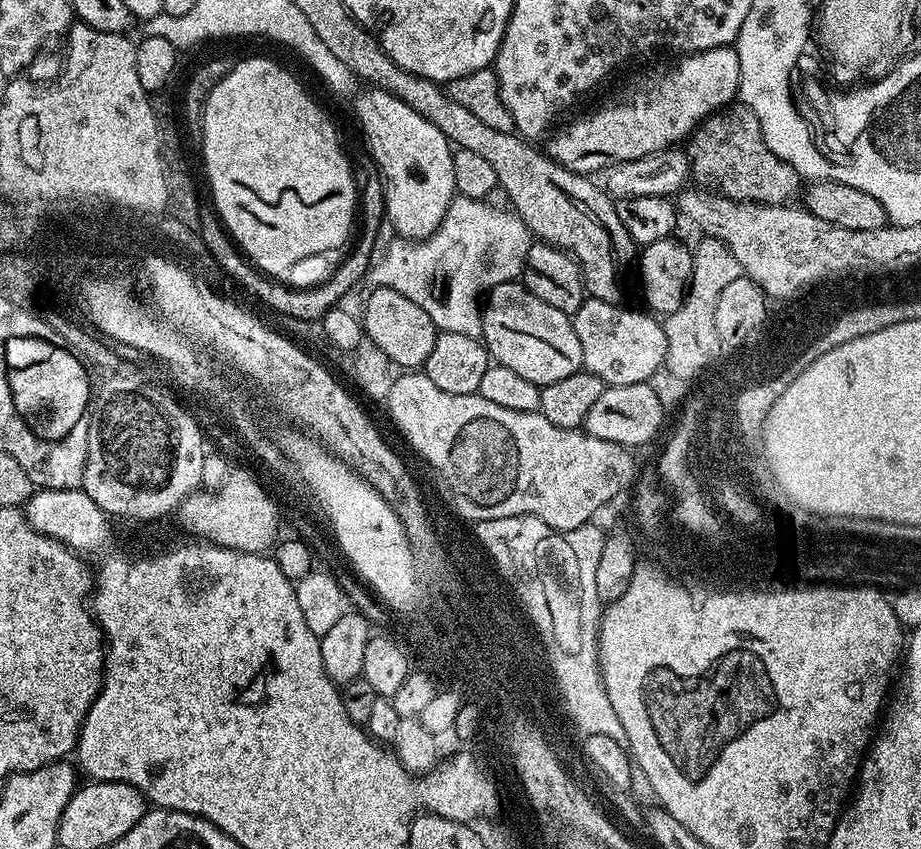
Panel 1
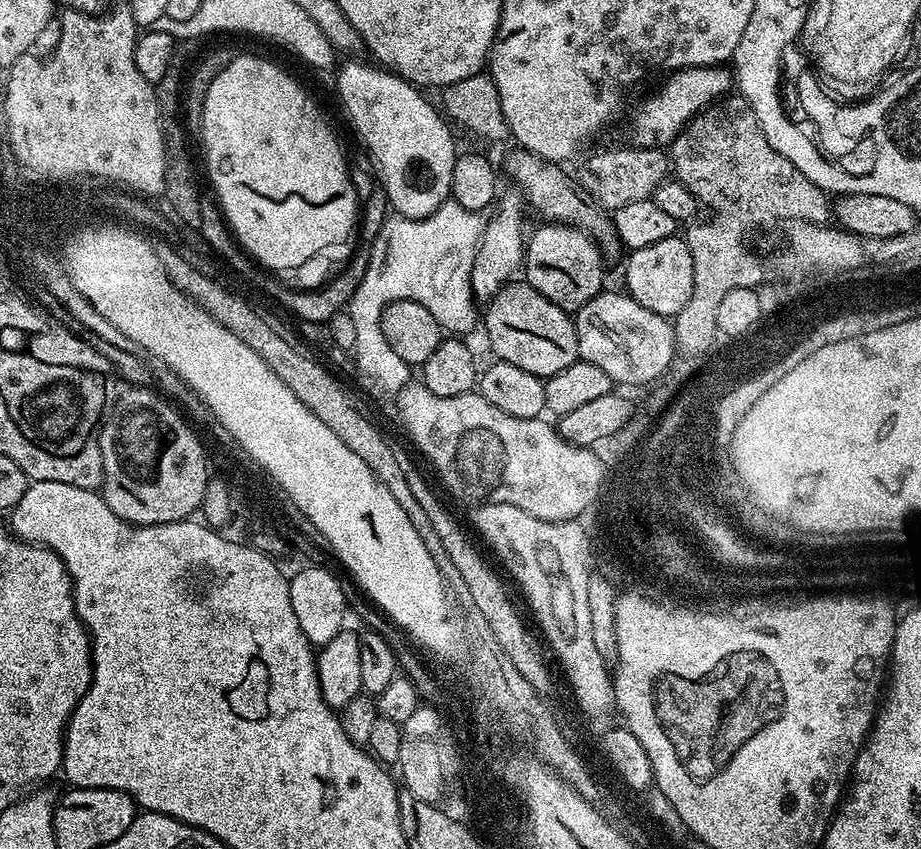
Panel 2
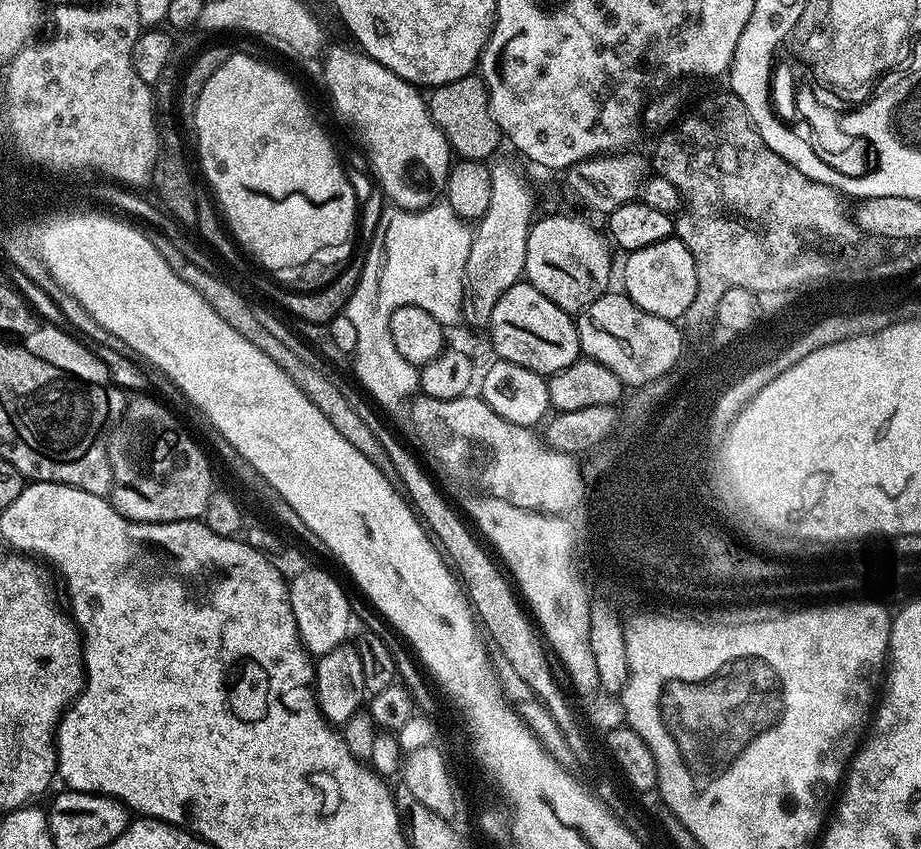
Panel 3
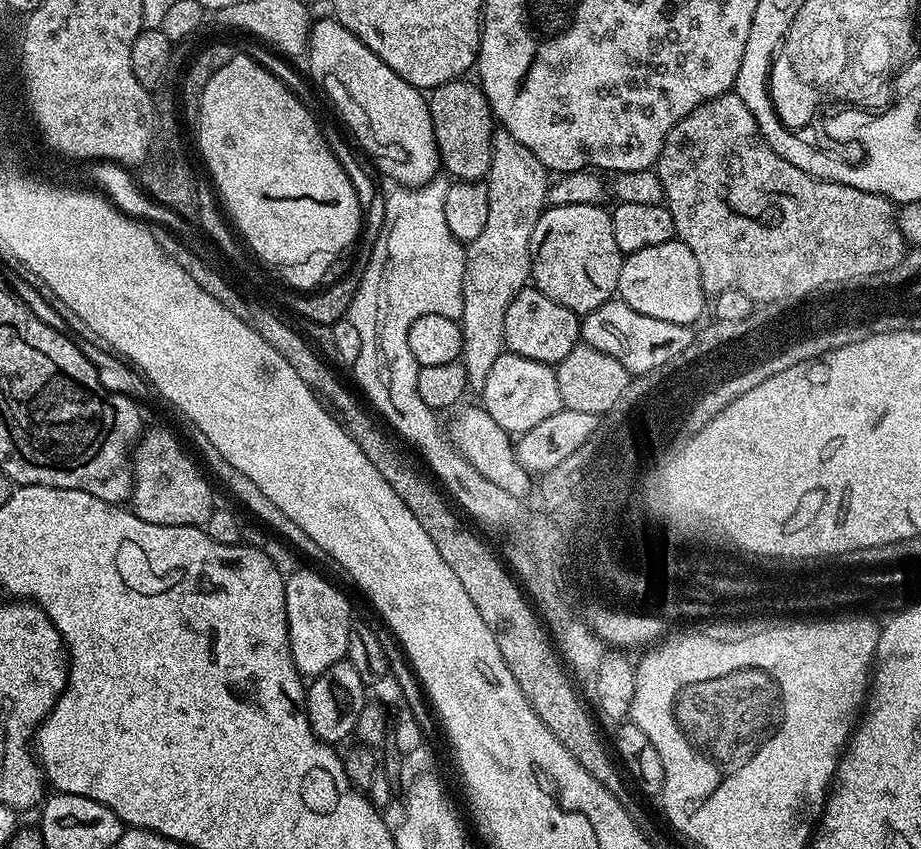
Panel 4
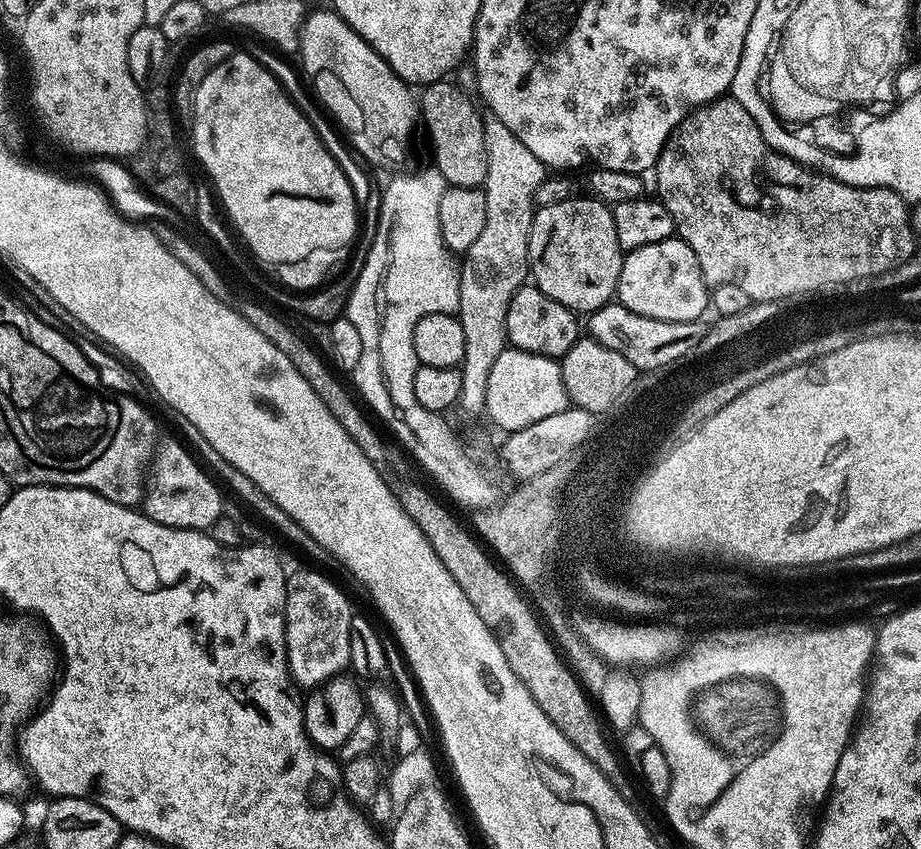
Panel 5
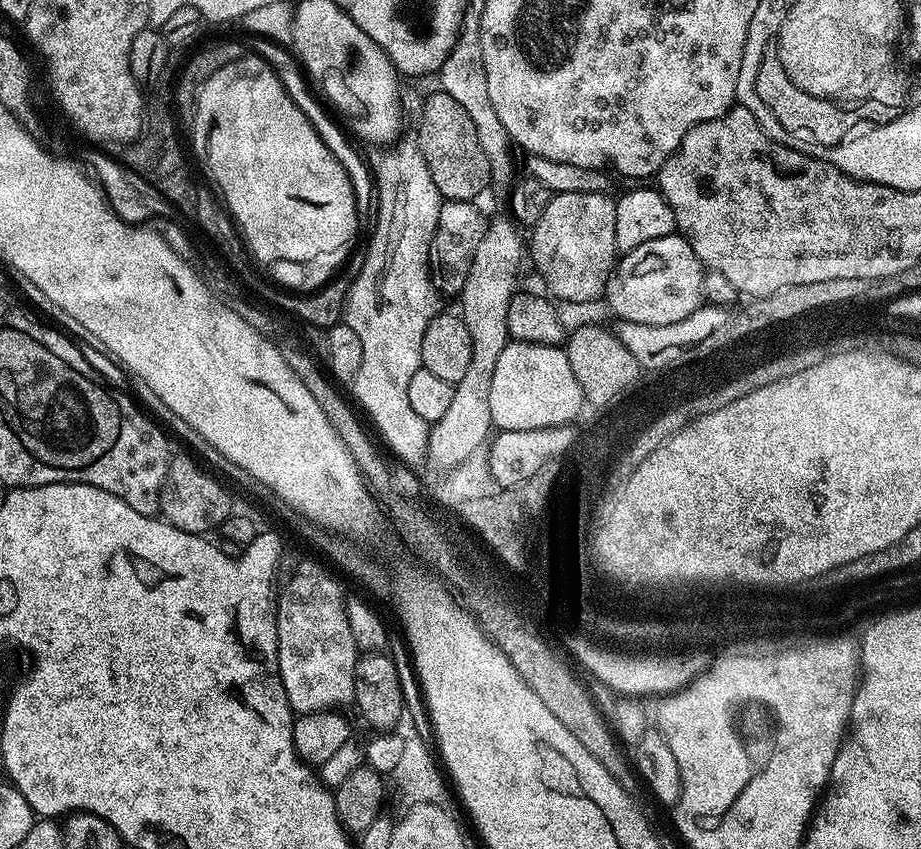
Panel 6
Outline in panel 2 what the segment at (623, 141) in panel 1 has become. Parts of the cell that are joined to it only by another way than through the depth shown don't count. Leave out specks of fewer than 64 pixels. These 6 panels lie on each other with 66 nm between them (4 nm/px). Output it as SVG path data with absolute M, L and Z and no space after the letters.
M711 64L697 68L679 68L653 96L648 96L632 116L632 140L637 148L660 148L671 145L672 139L708 105L721 99L733 87L734 76L727 67Z

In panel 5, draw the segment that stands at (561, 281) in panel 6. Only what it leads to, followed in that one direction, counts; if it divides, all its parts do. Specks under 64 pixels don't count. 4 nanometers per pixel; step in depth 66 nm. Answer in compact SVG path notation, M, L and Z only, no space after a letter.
M569 198L537 207L528 235L531 283L577 314L597 312L615 297L626 255L618 242L618 230L614 230L612 208L600 199L587 199Z

